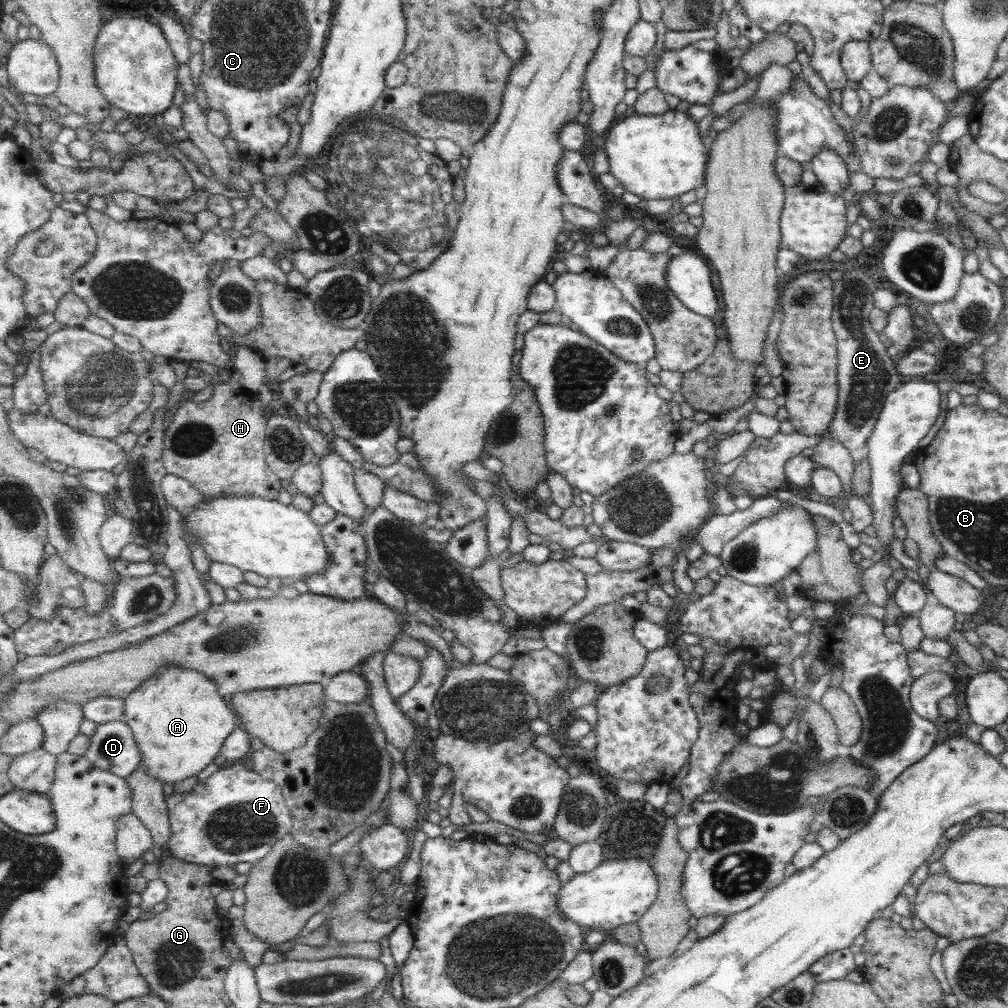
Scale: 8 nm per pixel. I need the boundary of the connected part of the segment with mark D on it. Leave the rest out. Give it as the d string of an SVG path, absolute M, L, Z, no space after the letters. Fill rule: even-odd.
M123 719L100 724L91 740L84 756L95 766L127 778L141 765L142 754L134 732Z

